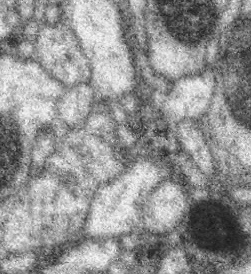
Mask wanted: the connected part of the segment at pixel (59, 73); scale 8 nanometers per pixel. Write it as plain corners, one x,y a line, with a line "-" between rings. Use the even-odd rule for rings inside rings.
62,20
55,26
44,24
39,27
34,47
34,61
47,76
58,80
65,91
79,83
90,82
92,74
88,58
73,31

